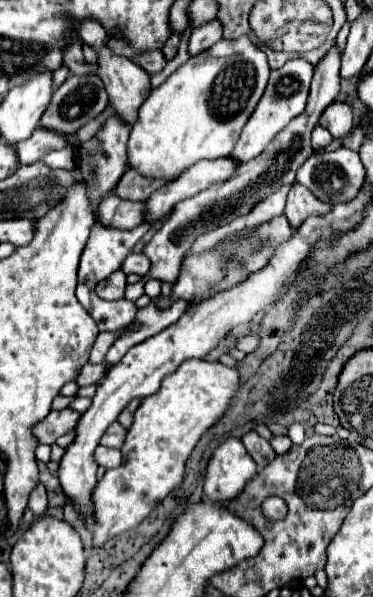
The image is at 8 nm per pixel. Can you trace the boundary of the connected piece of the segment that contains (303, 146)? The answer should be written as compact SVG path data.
M335 43L315 67L305 113L293 117L293 121L289 121L289 125L285 125L285 129L281 129L281 133L277 133L277 137L265 147L261 157L255 157L253 161L239 165L231 179L227 179L223 183L215 183L209 189L201 191L199 195L175 205L173 215L167 219L167 223L163 223L163 227L145 245L145 255L151 259L151 271L147 277L155 277L161 281L169 281L169 283L177 281L183 253L193 245L193 241L199 235L203 235L211 229L217 229L219 225L229 223L237 215L251 211L251 207L257 201L275 193L279 187L295 181L297 169L313 153L313 147L311 147L313 127L319 123L319 117L329 107L329 103L333 103L335 97L339 95L339 81L341 81L339 65L341 65L341 55L339 55L339 45Z

